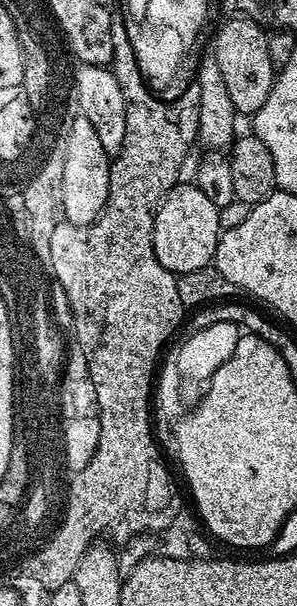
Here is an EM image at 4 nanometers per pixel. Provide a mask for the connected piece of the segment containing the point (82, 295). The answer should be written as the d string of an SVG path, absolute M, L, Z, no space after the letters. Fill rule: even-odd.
M118 16L112 20L112 69L116 84L120 84L124 92L126 127L122 151L110 163L110 191L106 206L91 226L73 226L65 220L59 222L51 238L52 278L57 285L58 282L62 285L60 290L72 315L72 338L82 349L81 357L86 361L86 374L94 391L96 416L100 420L100 440L92 460L68 482L70 495L66 498L63 512L61 509L58 530L51 533L50 540L39 532L32 546L25 551L25 554L32 556L29 577L62 574L53 579L53 587L60 587L73 579L80 557L87 547L99 539L96 537L100 534L106 531L117 544L125 544L142 533L160 534L184 508L184 502L170 479L170 470L158 451L154 426L150 423L152 391L155 389L160 359L167 349L166 341L177 332L178 325L184 322L178 279L172 271L164 268L164 264L160 264L160 260L156 260L152 232L154 211L162 203L163 196L179 185L181 178L178 177L190 154L190 145L198 142L200 88L196 84L190 86L171 102L164 102L151 93L136 64L126 22Z

